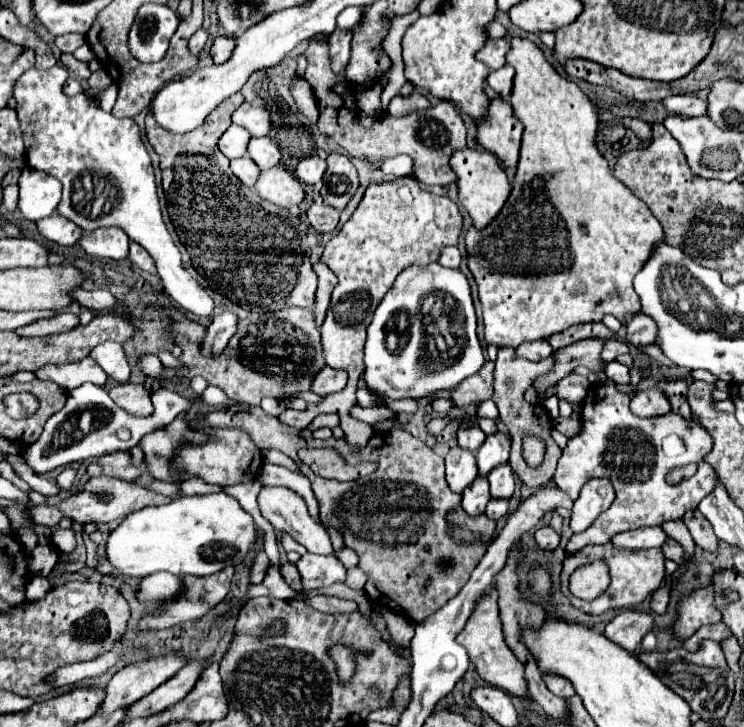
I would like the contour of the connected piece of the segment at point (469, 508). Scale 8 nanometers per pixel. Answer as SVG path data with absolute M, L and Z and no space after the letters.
M476 477L476 481L472 485L468 485L462 493L462 509L470 517L482 515L488 501L490 501L490 491L488 491L488 479L486 477Z

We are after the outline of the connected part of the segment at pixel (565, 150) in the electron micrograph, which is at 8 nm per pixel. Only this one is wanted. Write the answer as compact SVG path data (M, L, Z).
M512 37L512 39L508 39L508 43L510 43L510 49L506 53L506 65L514 67L514 71L516 71L514 87L512 87L512 93L510 93L510 105L514 109L514 115L524 125L518 173L516 173L516 179L514 179L514 185L512 185L512 193L510 193L506 205L502 207L500 215L484 231L476 231L472 227L466 233L468 267L470 267L470 271L472 271L472 275L474 275L476 283L478 283L480 301L482 301L484 337L486 337L486 343L492 343L496 347L518 347L524 341L548 339L554 333L560 333L560 331L568 329L574 323L602 321L602 317L606 313L612 313L614 317L618 317L620 323L624 323L628 317L632 317L632 313L640 313L640 297L636 297L636 293L632 289L632 281L634 281L636 273L644 267L644 261L648 261L648 257L652 255L652 245L656 245L656 241L664 239L660 221L650 213L650 209L638 197L628 193L628 189L610 173L606 159L596 149L598 115L596 115L596 107L592 105L592 101L580 91L580 87L574 81L564 79L556 71L556 67L546 61L542 49L536 43L532 43L530 39L522 39L522 37Z

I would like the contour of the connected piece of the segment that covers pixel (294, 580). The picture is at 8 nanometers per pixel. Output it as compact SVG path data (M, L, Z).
M284 563L284 565L280 567L280 573L282 573L284 581L286 581L294 591L302 591L302 583L300 583L298 569L296 569L292 563Z

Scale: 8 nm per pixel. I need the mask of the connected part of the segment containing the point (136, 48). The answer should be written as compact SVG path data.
M144 3L138 9L134 25L128 35L132 57L140 63L154 63L164 57L168 43L176 33L180 19L176 11L160 3Z

